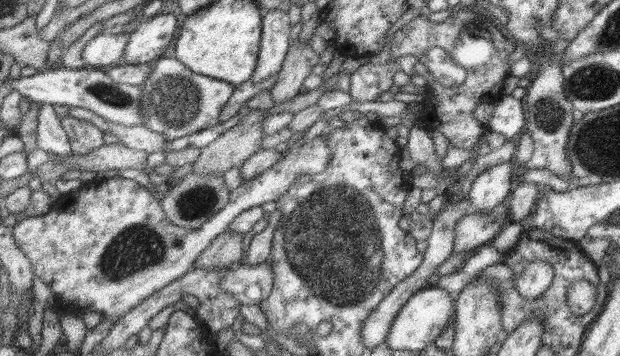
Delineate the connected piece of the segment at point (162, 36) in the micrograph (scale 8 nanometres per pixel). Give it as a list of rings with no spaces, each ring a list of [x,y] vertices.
[[[151,16],[132,30],[128,37],[120,64],[146,64],[162,57],[176,30],[176,16]]]

